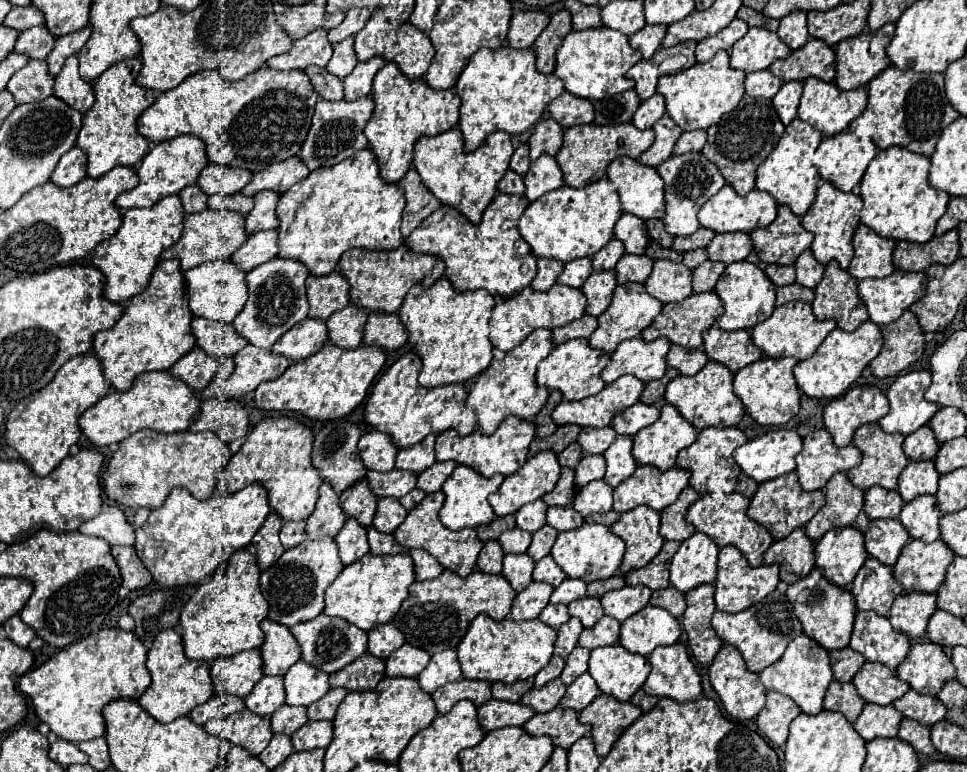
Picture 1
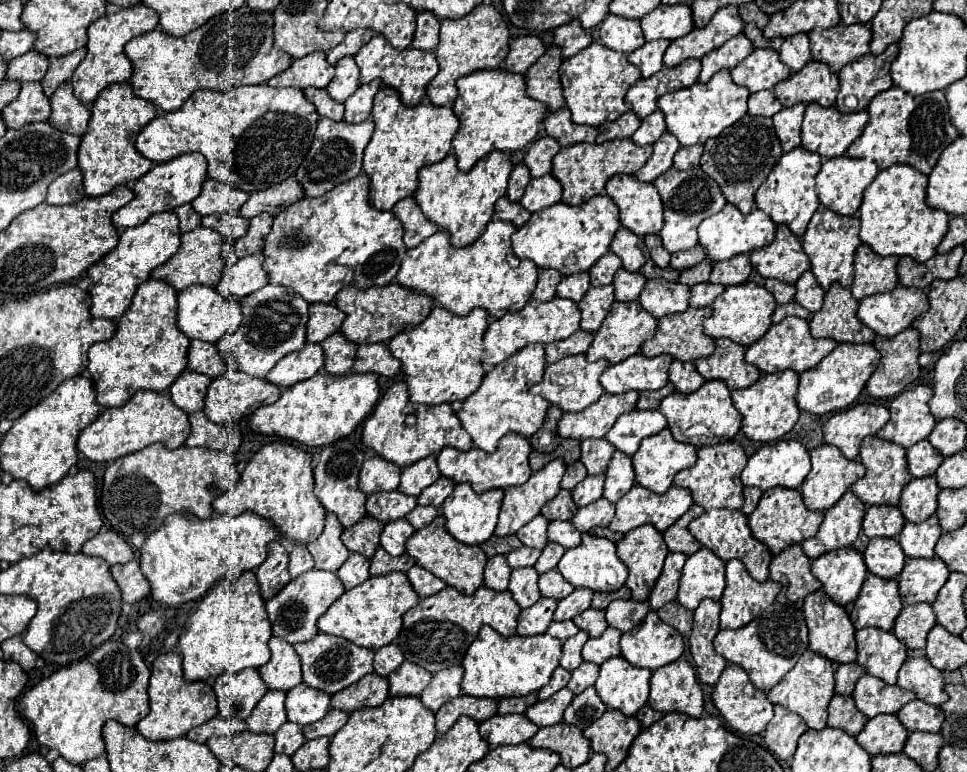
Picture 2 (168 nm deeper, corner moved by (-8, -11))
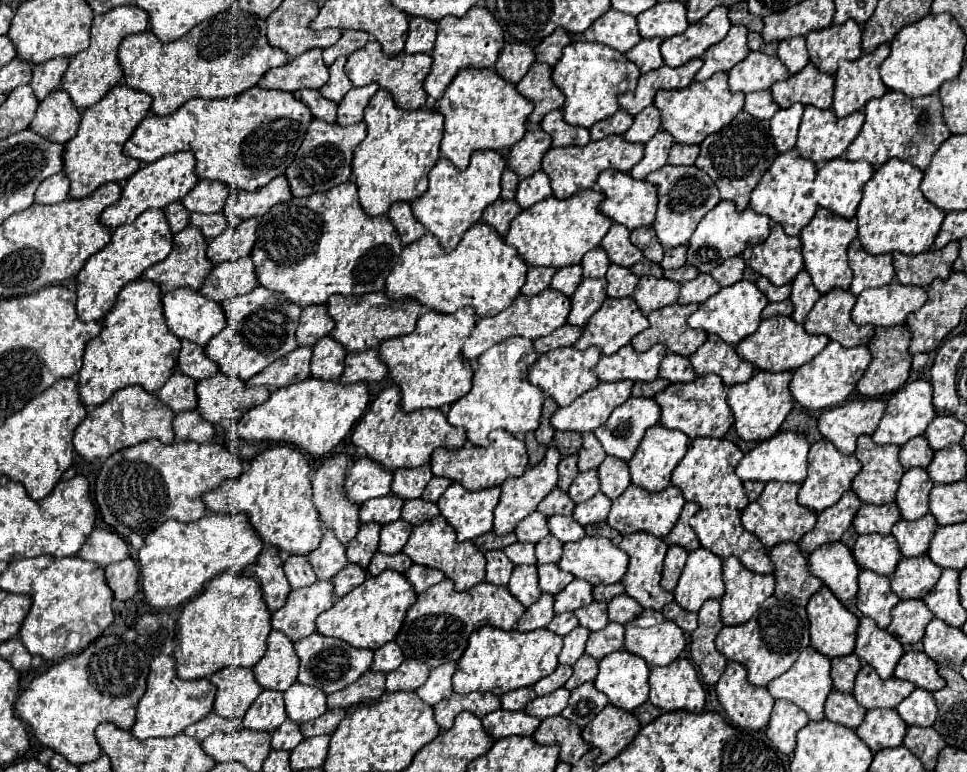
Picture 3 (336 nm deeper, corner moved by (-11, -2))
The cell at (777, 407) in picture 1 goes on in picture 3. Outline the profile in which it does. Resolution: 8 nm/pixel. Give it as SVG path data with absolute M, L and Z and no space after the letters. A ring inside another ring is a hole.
M756 371L750 381L728 387L728 405L734 413L734 427L744 441L762 441L776 435L782 421L792 411L794 401L788 387L790 379L792 379L790 371L782 371L782 373Z

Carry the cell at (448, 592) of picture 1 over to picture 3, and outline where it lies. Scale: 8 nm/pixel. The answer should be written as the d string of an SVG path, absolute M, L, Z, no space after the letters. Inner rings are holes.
M446 579L418 595L416 603L408 609L408 615L400 633L396 635L396 641L406 653L406 657L418 659L430 669L434 669L446 661L458 661L468 645L470 635L482 625L492 625L510 631L514 629L522 613L524 605L508 591L508 587L484 581L478 587L472 587L470 591L458 593L454 589L454 581Z

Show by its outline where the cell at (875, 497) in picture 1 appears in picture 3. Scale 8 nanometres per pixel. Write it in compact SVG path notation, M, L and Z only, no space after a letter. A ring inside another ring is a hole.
M864 503L858 509L858 515L854 517L854 529L860 535L864 535L864 533L888 535L898 519L900 519L900 509L896 503L888 503L882 507Z

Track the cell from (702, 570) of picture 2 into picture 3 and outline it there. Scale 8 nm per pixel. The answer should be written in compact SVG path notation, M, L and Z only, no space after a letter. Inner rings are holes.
M704 547L690 551L674 599L686 611L698 611L706 599L720 599L722 595L722 559Z

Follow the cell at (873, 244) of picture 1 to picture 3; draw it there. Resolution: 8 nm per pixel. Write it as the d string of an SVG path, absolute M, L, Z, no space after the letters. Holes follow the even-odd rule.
M854 239L848 247L848 261L854 273L854 279L850 285L850 291L854 295L860 295L864 289L892 283L896 277L892 267L892 255L890 253L870 255L862 249L862 243L858 239Z

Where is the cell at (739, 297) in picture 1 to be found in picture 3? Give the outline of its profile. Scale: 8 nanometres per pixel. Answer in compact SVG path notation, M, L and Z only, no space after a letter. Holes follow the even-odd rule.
M742 279L732 287L722 287L714 297L704 301L700 309L694 315L690 315L688 325L694 329L704 329L706 333L716 333L722 341L730 345L738 345L742 339L746 339L760 327L760 321L762 321L760 313L766 305L768 301L764 293L756 287L756 283Z

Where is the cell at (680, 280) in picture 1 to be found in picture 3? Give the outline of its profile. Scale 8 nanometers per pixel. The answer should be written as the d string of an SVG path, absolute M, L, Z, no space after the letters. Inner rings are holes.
M644 275L638 281L638 287L634 291L634 299L644 315L650 315L656 309L662 309L666 305L674 305L680 295L680 283L674 283L666 277L652 277Z

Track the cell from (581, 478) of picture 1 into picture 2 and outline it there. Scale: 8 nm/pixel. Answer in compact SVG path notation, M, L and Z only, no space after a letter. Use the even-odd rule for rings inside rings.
M605 474L587 476L587 478L571 492L571 494L573 494L573 502L575 502L579 508L595 502L595 500L601 498L601 494L603 494L603 482L605 482Z

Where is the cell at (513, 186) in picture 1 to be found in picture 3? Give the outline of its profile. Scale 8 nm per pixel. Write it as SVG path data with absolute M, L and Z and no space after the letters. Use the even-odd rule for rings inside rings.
M496 199L486 211L484 211L484 221L488 225L492 225L498 235L506 235L510 229L512 219L516 219L522 213L520 205L516 201L504 201L504 199Z

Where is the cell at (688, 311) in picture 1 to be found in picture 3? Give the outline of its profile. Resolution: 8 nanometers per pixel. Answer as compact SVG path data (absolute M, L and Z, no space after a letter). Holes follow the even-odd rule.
M698 303L690 305L668 305L648 315L650 327L632 339L636 351L648 351L656 343L664 343L670 353L692 355L702 341L706 341L706 331L688 327L686 319L698 309Z

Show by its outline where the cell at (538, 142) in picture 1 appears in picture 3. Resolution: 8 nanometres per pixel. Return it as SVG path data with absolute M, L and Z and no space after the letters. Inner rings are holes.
M526 131L522 141L518 141L510 155L508 167L514 169L520 177L530 177L532 173L542 169L542 157L552 147L552 139L546 131Z

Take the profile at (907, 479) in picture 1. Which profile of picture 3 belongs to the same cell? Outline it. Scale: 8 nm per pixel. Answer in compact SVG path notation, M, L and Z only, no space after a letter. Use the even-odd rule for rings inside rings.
M912 467L904 473L900 489L896 493L896 503L904 519L920 519L928 513L928 495L934 487L930 475L922 467Z

